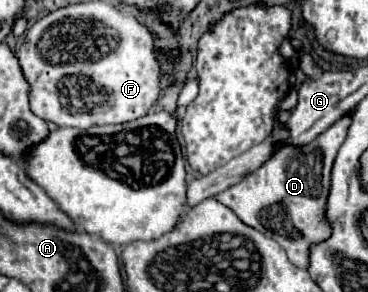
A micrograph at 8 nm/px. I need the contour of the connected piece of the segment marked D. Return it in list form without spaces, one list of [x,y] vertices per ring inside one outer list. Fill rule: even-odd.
[[[343,116],[305,148],[297,148],[291,144],[277,146],[269,162],[243,178],[239,184],[215,196],[221,204],[235,210],[235,214],[247,226],[275,240],[297,268],[307,268],[309,248],[313,244],[325,242],[331,236],[331,224],[325,216],[325,204],[331,186],[333,160],[347,136],[349,124],[351,118]]]

